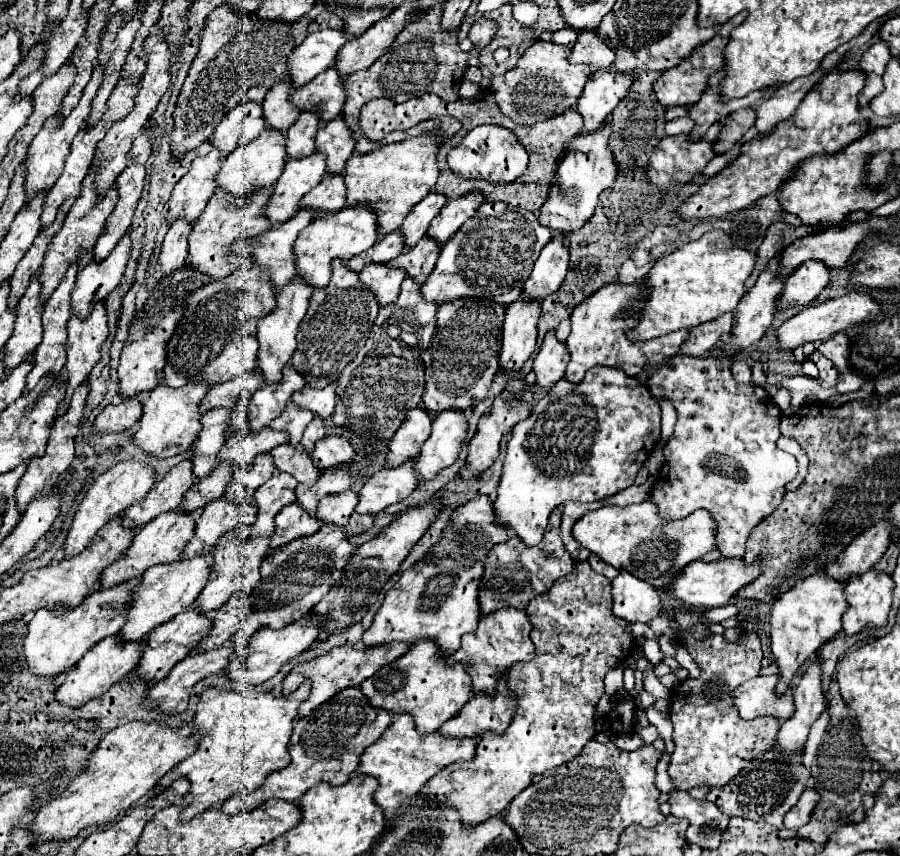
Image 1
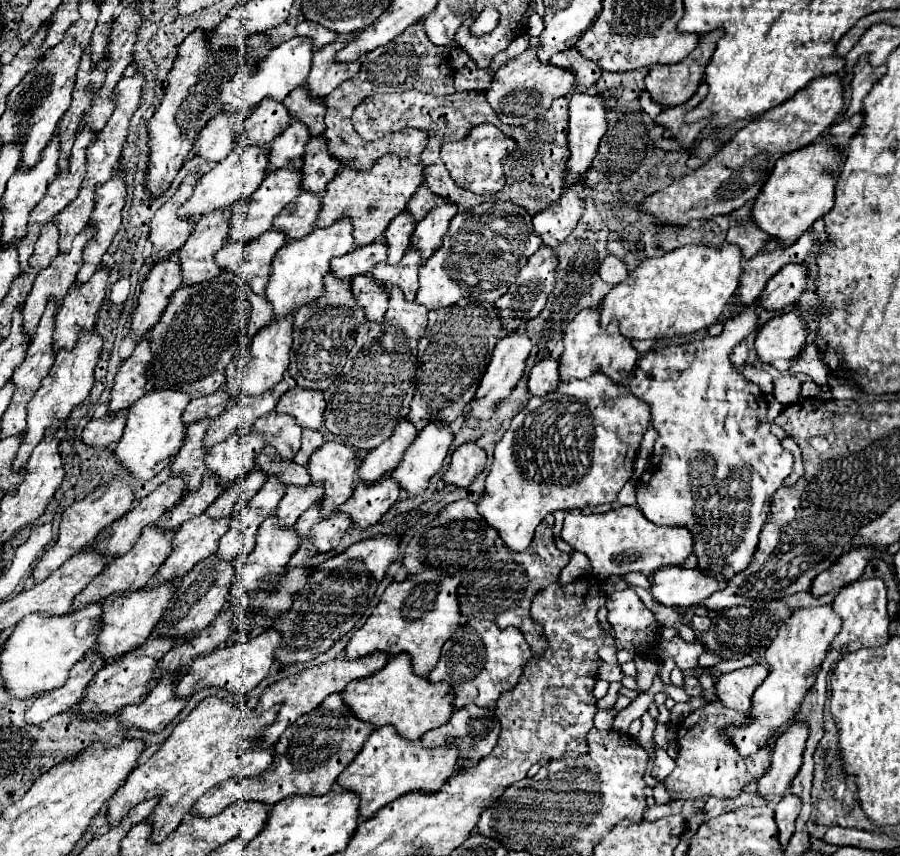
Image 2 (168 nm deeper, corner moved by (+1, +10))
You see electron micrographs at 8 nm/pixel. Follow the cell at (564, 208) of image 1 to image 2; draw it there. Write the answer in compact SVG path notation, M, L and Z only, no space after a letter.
M583 179L573 185L567 185L555 203L551 203L547 209L539 211L533 217L535 233L541 235L545 245L557 247L575 229L577 221L583 215L583 199L579 197L583 189Z

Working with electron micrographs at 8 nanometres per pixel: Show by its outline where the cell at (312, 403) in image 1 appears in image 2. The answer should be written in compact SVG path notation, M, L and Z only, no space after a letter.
M293 387L279 399L275 411L293 415L301 427L321 429L323 427L323 413L325 413L323 391Z

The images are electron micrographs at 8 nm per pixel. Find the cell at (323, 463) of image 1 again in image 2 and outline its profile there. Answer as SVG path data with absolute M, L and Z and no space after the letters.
M327 441L311 455L307 469L311 473L311 483L325 485L321 509L323 515L329 515L351 497L357 479L357 453L353 447Z

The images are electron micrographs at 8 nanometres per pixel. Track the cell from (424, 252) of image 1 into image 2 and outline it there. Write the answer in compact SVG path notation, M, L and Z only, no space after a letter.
M409 247L397 265L379 263L379 265L375 265L375 269L371 269L371 275L377 281L381 281L381 285L385 285L387 289L393 285L399 285L407 299L415 299L417 271L419 271L421 263L423 263L423 259L421 259L419 251Z

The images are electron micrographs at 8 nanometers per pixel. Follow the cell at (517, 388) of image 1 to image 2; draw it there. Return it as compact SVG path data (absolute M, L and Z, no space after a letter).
M463 443L461 447L455 449L449 471L443 475L443 479L445 483L467 487L485 469L485 463L487 463L487 455L477 443Z

